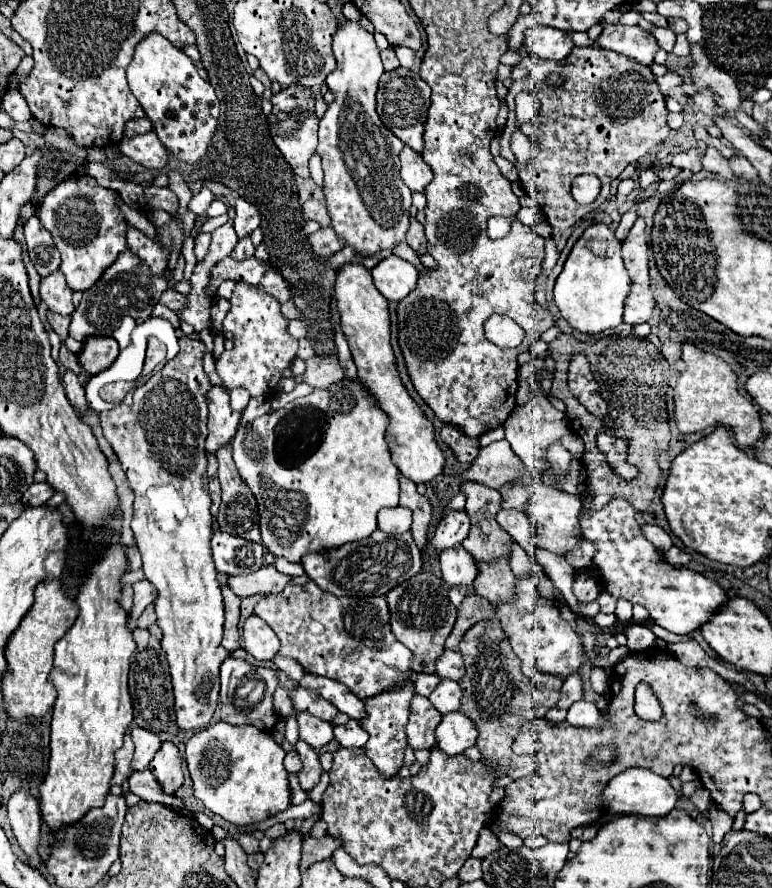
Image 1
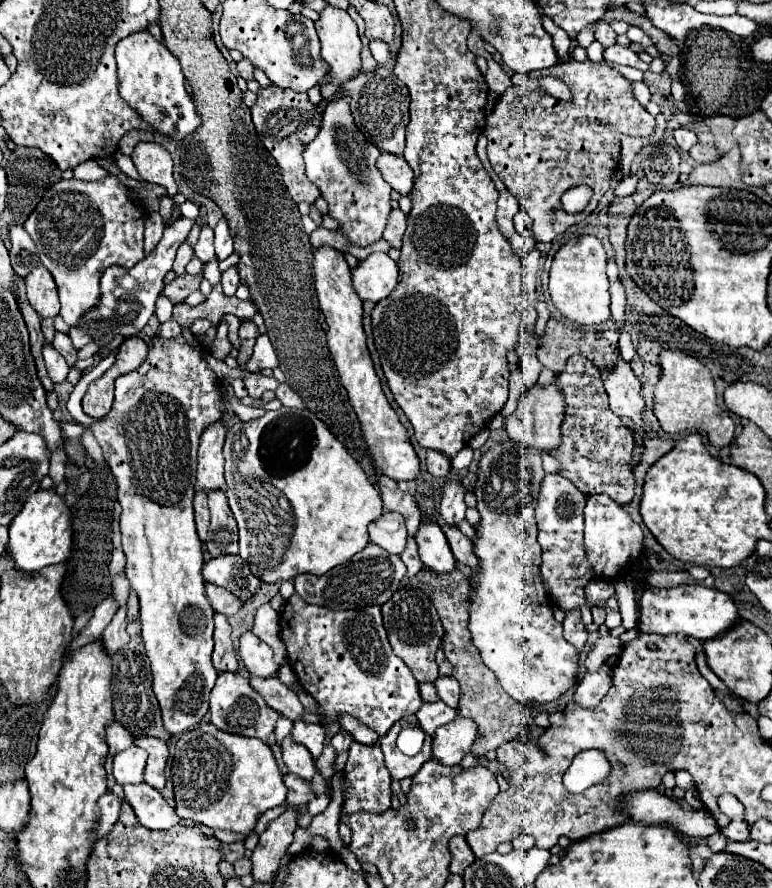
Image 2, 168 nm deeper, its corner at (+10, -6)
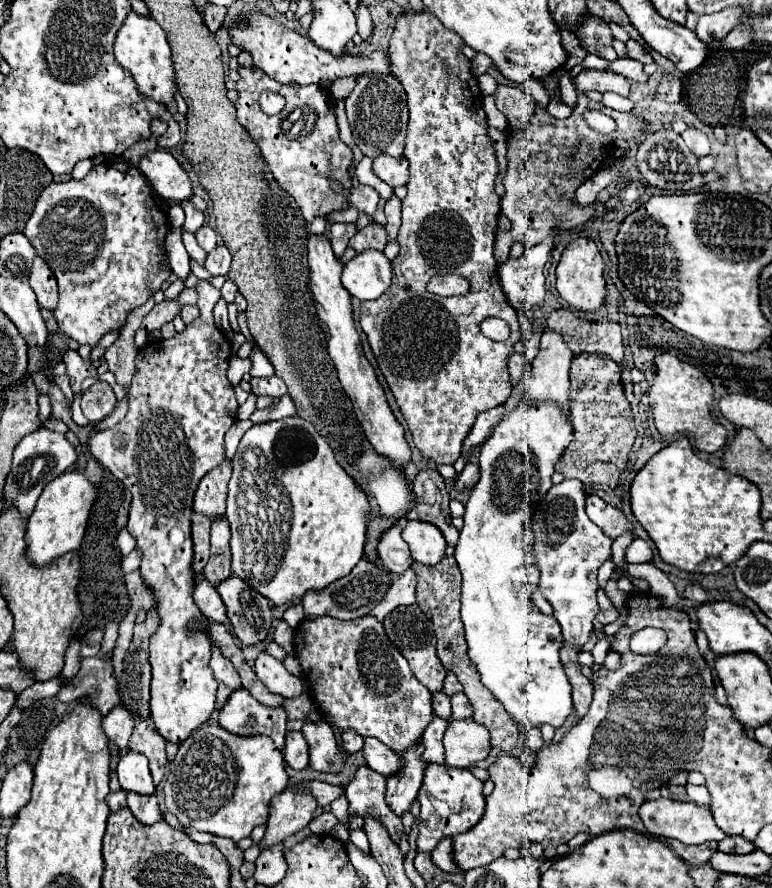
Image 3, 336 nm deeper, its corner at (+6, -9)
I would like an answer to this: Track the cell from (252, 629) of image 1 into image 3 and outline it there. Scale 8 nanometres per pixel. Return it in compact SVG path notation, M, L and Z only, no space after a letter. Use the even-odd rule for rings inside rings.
M262 653L256 659L256 675L268 687L268 691L274 693L274 695L282 695L282 697L290 699L290 697L302 695L302 691L304 691L302 679L288 673L284 669L282 661L274 659L268 653Z

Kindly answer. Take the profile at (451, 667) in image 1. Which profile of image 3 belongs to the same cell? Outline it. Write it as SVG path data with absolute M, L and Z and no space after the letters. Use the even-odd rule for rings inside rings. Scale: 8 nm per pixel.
M456 693L450 699L452 699L452 719L472 717L472 705L470 705L468 697L464 697L462 693Z

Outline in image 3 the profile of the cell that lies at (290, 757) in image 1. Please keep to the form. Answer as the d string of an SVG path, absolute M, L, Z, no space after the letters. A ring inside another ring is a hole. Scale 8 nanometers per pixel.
M306 781L306 783L302 783L302 785L310 789L310 793L316 797L316 801L318 801L320 807L330 805L330 803L336 801L340 795L344 795L344 787L328 785L328 783L322 783L322 781Z

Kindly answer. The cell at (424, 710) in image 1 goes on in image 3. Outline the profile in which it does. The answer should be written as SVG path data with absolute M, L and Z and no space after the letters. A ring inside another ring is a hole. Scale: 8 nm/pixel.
M418 741L416 745L412 745L404 755L402 755L402 771L388 777L388 785L386 785L386 799L388 799L388 807L392 807L394 815L402 817L404 813L410 811L418 789L422 785L422 777L424 777L424 769L426 763L420 759L422 755L422 741Z

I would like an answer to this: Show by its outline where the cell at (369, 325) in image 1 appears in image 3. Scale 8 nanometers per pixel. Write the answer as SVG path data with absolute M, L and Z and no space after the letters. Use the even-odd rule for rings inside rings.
M310 235L308 237L308 247L306 247L306 255L308 255L308 287L314 299L314 309L320 321L326 323L328 331L330 331L330 339L328 339L328 355L338 371L338 379L340 385L344 389L344 393L350 397L350 401L354 403L354 411L356 417L366 433L366 439L370 441L370 445L380 453L386 455L396 467L404 467L410 461L410 447L404 439L404 427L396 421L384 389L378 383L378 377L372 369L372 365L368 363L368 359L364 357L362 349L360 349L360 337L352 319L352 303L350 303L350 295L348 291L342 287L340 283L340 275L342 275L342 263L336 259L330 241L324 235Z

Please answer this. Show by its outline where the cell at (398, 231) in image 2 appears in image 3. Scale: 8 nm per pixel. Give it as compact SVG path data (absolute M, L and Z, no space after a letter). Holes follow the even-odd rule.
M392 195L386 205L384 205L384 215L386 215L386 229L390 233L390 239L396 239L398 227L400 227L400 199Z

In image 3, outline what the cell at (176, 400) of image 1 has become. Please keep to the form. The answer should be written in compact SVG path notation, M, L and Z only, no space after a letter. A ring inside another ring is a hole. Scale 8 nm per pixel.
M198 281L198 309L200 317L186 325L182 333L172 339L154 341L146 349L138 351L136 373L130 387L130 407L126 417L110 429L92 435L88 449L116 479L120 479L132 491L132 507L126 529L136 539L144 553L140 571L156 597L156 609L160 615L160 627L150 639L150 665L152 665L152 687L150 687L150 717L156 731L170 743L182 743L194 729L206 723L216 703L216 679L210 669L212 645L208 637L208 619L198 611L192 589L192 539L190 539L190 517L192 499L200 479L218 467L226 457L224 435L236 419L236 397L234 387L226 379L230 341L216 327L212 309L220 299L220 291L208 281Z

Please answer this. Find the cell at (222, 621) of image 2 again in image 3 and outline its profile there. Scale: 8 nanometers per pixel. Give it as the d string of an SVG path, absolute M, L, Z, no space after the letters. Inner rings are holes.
M212 649L212 661L210 661L210 669L216 675L218 681L218 701L216 701L216 709L222 709L224 703L228 701L228 697L232 695L232 691L240 689L240 677L238 671L234 669L234 665L230 663L230 659L222 657L222 653L218 649Z

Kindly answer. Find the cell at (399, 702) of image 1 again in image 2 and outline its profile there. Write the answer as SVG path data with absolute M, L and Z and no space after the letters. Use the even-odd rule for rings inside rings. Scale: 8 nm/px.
M380 742L378 744L350 744L348 750L348 762L344 768L346 774L346 782L348 782L348 796L344 808L348 812L384 812L390 808L390 776L388 776L388 768L384 768L384 754L380 752Z

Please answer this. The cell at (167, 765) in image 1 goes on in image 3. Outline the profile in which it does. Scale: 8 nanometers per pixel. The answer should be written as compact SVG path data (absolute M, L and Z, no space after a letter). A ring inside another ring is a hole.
M140 719L128 741L128 747L130 747L130 751L136 751L136 753L142 753L148 757L154 785L158 785L162 781L164 769L166 769L166 751L164 751L166 741L158 735L154 725L150 721Z

